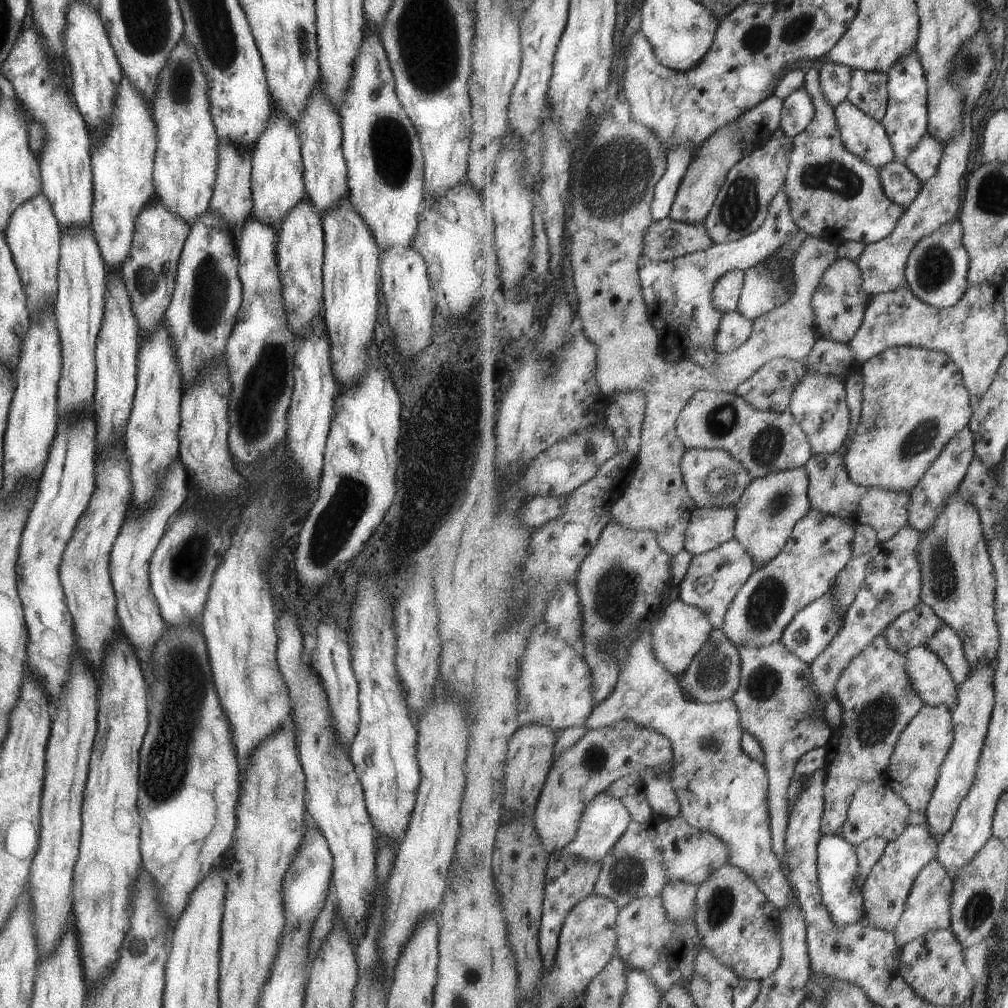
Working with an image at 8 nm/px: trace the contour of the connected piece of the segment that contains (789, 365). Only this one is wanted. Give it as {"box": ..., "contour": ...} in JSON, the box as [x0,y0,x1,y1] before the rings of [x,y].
{"box":[734,357,805,412],"contour":[[[779,357],[761,366],[749,380],[741,382],[734,393],[757,410],[786,412],[805,368],[805,361]]]}

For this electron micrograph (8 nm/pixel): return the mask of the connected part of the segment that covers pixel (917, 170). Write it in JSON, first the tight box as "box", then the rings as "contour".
{"box":[902,134,946,185],"contour":[[[925,134],[919,142],[919,146],[913,150],[909,158],[902,161],[905,166],[912,170],[921,184],[925,185],[933,176],[936,176],[946,145],[937,142],[931,134]]]}

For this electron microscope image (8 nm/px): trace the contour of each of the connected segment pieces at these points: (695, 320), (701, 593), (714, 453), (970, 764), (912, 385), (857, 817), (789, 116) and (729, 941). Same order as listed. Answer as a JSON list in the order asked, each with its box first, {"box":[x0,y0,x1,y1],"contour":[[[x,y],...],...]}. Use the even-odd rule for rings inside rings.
[{"box":[639,188,803,363],"contour":[[[783,188],[779,194],[777,194],[776,200],[773,200],[772,207],[769,210],[769,216],[768,219],[765,220],[764,227],[760,229],[757,233],[751,234],[750,236],[747,236],[745,239],[739,240],[737,242],[733,243],[720,243],[719,245],[714,244],[714,246],[711,246],[706,251],[697,251],[694,252],[693,254],[690,255],[685,255],[684,257],[679,257],[676,258],[675,260],[672,261],[651,261],[645,266],[639,268],[640,269],[640,279],[641,279],[641,284],[643,288],[643,294],[644,294],[644,299],[647,304],[648,310],[648,316],[653,324],[653,326],[657,326],[657,328],[665,328],[665,332],[661,334],[660,338],[660,344],[661,348],[663,350],[664,358],[665,356],[672,357],[672,360],[675,363],[683,363],[687,359],[693,359],[694,354],[700,349],[701,351],[709,350],[709,348],[713,348],[714,352],[715,351],[715,344],[717,343],[717,332],[720,332],[720,325],[721,325],[721,320],[724,320],[724,312],[721,311],[717,306],[714,305],[713,303],[713,288],[715,288],[715,284],[717,284],[717,280],[720,280],[725,274],[728,274],[729,272],[732,271],[747,271],[749,268],[754,268],[755,266],[761,265],[762,262],[765,262],[766,260],[769,259],[775,259],[777,254],[779,254],[779,248],[781,246],[787,246],[787,244],[791,244],[793,240],[795,240],[795,236],[797,234],[801,234],[803,232],[803,228],[793,220],[793,216],[791,216],[791,202],[789,202],[789,196],[787,196],[787,192],[785,192],[787,188]]]},{"box":[679,538,756,629],"contour":[[[737,538],[720,548],[703,555],[694,556],[686,578],[680,584],[679,598],[690,606],[699,608],[707,614],[707,620],[714,629],[721,629],[725,614],[756,570],[755,560],[748,549]]]},{"box":[681,449,753,508],"contour":[[[688,449],[681,464],[685,484],[689,494],[696,501],[696,507],[732,506],[736,508],[737,504],[729,504],[729,500],[740,502],[741,496],[753,482],[753,476],[747,472],[747,468],[741,464],[741,460],[737,460],[735,456],[731,456],[725,450]],[[717,468],[727,468],[735,476],[735,488],[733,488],[731,498],[711,496],[711,492],[705,486],[709,474]]]},{"box":[926,660,995,845],"contour":[[[983,660],[975,670],[972,670],[970,678],[960,686],[958,692],[958,705],[952,712],[956,739],[948,759],[941,766],[940,780],[937,782],[935,794],[929,804],[926,822],[929,832],[935,836],[939,845],[943,836],[951,830],[957,812],[960,811],[960,806],[968,796],[969,790],[977,782],[977,768],[980,767],[981,754],[985,748],[985,740],[988,739],[995,708],[995,673],[993,664],[989,660]]]},{"box":[843,346,974,493],"contour":[[[919,346],[889,348],[862,369],[865,374],[862,426],[843,451],[850,480],[865,488],[911,493],[949,440],[972,420],[974,405],[963,374],[947,354]]]},{"box":[840,780,910,848],"contour":[[[873,780],[865,782],[857,788],[856,795],[851,804],[848,823],[845,824],[840,835],[842,835],[849,844],[853,844],[856,848],[869,838],[879,836],[886,843],[896,840],[910,826],[907,822],[909,818],[909,806],[907,802],[886,785],[885,780]]]},{"box":[781,88,817,139],"contour":[[[801,88],[797,92],[793,92],[789,98],[785,100],[785,108],[783,120],[781,120],[781,130],[784,135],[795,139],[799,134],[803,134],[808,130],[817,114],[813,96]]]},{"box":[694,863,782,982],"contour":[[[728,863],[713,872],[713,876],[697,885],[697,888],[694,920],[697,932],[702,938],[703,948],[715,952],[725,964],[729,964],[729,968],[736,969],[741,979],[763,982],[777,972],[782,962],[782,912],[769,901],[756,882],[741,868]]]}]

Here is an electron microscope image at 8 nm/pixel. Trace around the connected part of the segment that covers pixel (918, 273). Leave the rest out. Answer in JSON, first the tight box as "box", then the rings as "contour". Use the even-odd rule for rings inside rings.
{"box":[909,221,971,309],"contour":[[[960,221],[945,224],[939,232],[921,240],[915,252],[909,256],[910,290],[926,304],[947,309],[957,306],[964,299],[967,288],[970,287],[968,273],[971,267],[971,258],[965,249],[964,237],[964,226]]]}

